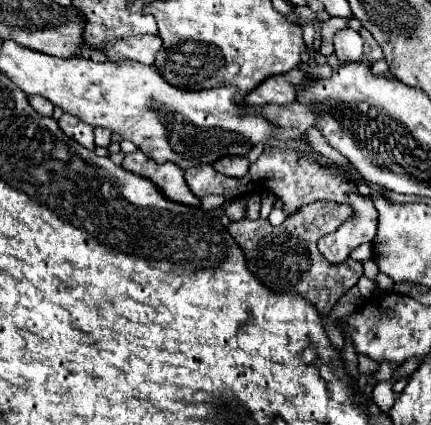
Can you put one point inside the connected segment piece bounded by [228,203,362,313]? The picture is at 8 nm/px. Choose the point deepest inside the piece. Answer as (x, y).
(286, 258)

